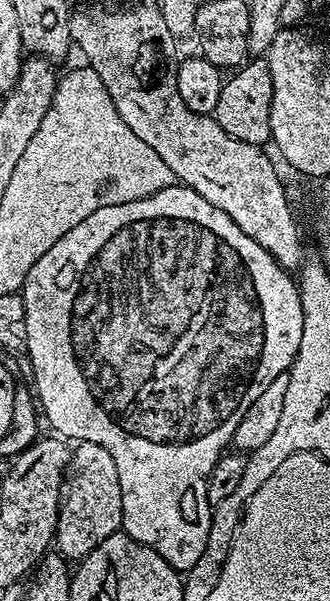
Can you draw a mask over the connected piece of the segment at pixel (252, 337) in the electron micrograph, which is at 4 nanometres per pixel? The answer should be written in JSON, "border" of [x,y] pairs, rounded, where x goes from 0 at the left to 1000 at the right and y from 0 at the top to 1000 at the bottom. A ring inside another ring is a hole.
{"border":[[[533,308],[488,314],[436,331],[391,334],[367,341],[318,341],[306,348],[294,348],[294,354],[270,354],[270,361],[258,361],[258,368],[245,368],[245,374],[221,374],[221,381],[209,381],[209,388],[188,391],[106,436],[100,448],[88,448],[82,466],[70,469],[64,489],[70,493],[70,506],[76,507],[76,547],[82,549],[79,596],[85,599],[94,597],[94,617],[106,622],[100,651],[112,659],[112,671],[124,679],[127,689],[133,692],[142,689],[142,697],[155,702],[158,714],[167,715],[158,719],[176,720],[182,725],[200,727],[215,734],[291,737],[294,740],[306,740],[306,747],[330,747],[330,760],[342,760],[342,767],[355,774],[355,794],[367,800],[367,840],[373,842],[370,882],[391,894],[427,900],[427,907],[452,907],[452,913],[464,913],[488,927],[500,927],[500,933],[512,933],[512,940],[524,948],[545,953],[567,952],[576,943],[597,940],[609,920],[621,920],[621,900],[633,894],[633,874],[639,872],[645,840],[627,832],[627,795],[633,794],[633,787],[645,787],[645,774],[658,774],[667,760],[703,742],[718,707],[736,699],[742,687],[755,687],[767,667],[779,667],[779,661],[791,661],[791,654],[803,654],[806,644],[827,641],[827,634],[839,626],[873,622],[885,616],[879,612],[882,602],[900,597],[906,591],[912,554],[918,552],[918,516],[912,514],[906,479],[897,466],[888,463],[885,453],[867,451],[779,401],[767,401],[767,394],[730,388],[724,376],[691,358],[670,354],[670,348],[658,348],[658,341],[633,341],[633,334],[621,334],[621,328],[609,328],[609,321],[597,321],[585,314],[552,308]]]}

